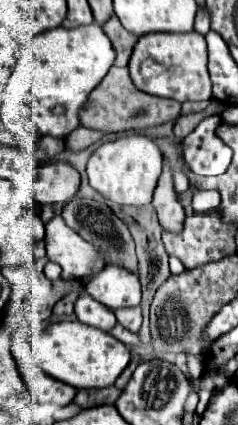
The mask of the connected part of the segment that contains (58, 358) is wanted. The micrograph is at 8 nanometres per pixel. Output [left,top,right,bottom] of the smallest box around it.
[32,320,132,388]

